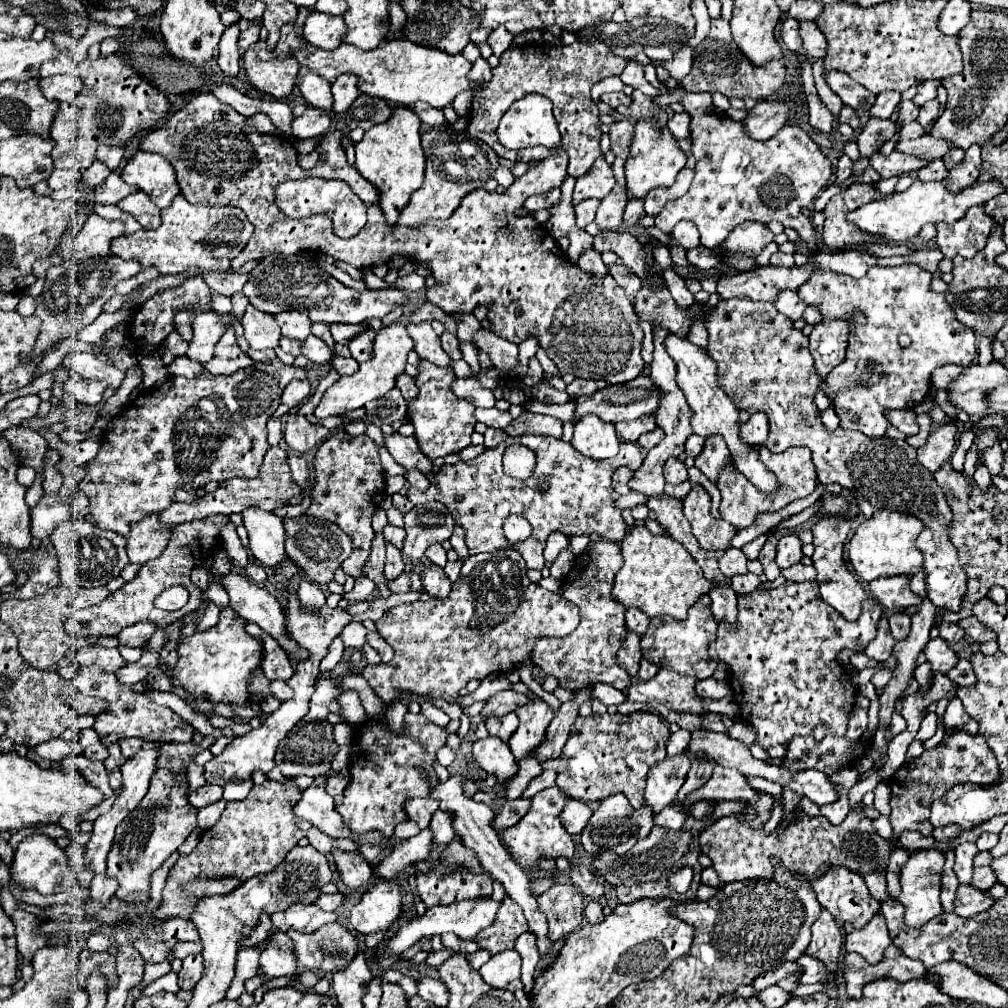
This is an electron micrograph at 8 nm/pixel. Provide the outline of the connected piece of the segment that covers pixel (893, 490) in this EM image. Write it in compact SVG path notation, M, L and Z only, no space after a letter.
M643 286L635 294L635 314L649 322L651 326L661 326L671 330L671 334L679 337L687 337L691 325L695 318L703 318L705 328L709 332L709 346L707 352L711 358L717 360L717 376L719 376L719 386L723 386L725 394L735 402L737 410L747 410L749 414L755 412L765 412L769 420L769 436L765 446L771 452L785 452L787 448L793 446L807 446L813 454L813 464L817 468L817 478L821 484L841 484L843 488L851 490L857 498L859 510L865 518L871 518L875 510L895 510L895 512L905 512L913 514L923 522L923 538L917 538L917 550L923 554L923 570L925 570L925 584L927 584L927 598L937 606L945 608L949 612L959 612L961 600L967 590L967 576L963 574L963 568L959 566L957 550L945 536L945 532L951 526L951 510L947 506L947 500L943 498L939 484L935 482L933 474L925 470L919 460L917 460L917 450L909 446L905 440L893 440L887 436L879 438L867 438L865 434L853 432L853 430L827 430L821 424L819 410L813 404L813 396L817 392L819 384L819 374L815 374L815 360L811 358L809 352L809 342L807 336L801 334L801 330L793 328L793 322L787 322L775 306L769 302L751 302L747 298L741 300L731 300L731 302L717 302L713 308L701 306L701 304L691 304L689 308L679 308L675 300L671 298L667 288L647 288Z

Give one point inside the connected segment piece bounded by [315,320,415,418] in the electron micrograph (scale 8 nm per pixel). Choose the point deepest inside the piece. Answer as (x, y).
(392, 344)

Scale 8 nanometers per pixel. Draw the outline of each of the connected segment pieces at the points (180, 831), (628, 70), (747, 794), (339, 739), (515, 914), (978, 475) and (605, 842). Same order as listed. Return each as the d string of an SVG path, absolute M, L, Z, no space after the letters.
M159 768L153 778L151 778L151 786L145 794L145 798L139 802L139 806L131 812L131 816L127 818L127 822L121 822L115 830L115 840L111 846L111 852L107 856L107 874L115 876L119 880L119 890L117 890L117 898L121 900L129 900L133 894L129 892L141 892L139 896L143 900L147 900L149 894L149 880L151 874L187 840L187 836L197 828L197 808L189 804L187 800L189 796L189 784L187 784L187 776L185 774L177 774L173 776L167 768Z
M629 60L629 62L627 62L627 66L625 66L623 74L621 74L621 80L623 80L623 84L627 84L627 86L631 86L631 88L643 92L643 94L647 94L649 98L663 94L661 90L657 90L655 86L651 86L651 84L643 78L643 66L639 66L635 60Z
M715 766L711 778L695 792L691 792L683 804L681 810L691 808L695 802L721 802L721 800L735 800L735 798L755 798L755 790L747 784L747 780L731 768L723 768L723 766Z
M335 724L333 726L333 736L335 736L335 742L339 746L351 744L351 726L347 726L347 724Z
M506 897L498 909L496 919L485 930L475 936L481 950L489 954L499 954L515 946L515 940L528 931L528 923L521 908L511 898Z
M981 466L981 468L977 468L977 470L975 470L975 484L977 484L983 492L993 484L991 474L989 474L989 470L987 470L985 466Z
M615 794L605 798L599 808L589 818L589 824L581 832L581 844L589 854L599 854L603 850L615 850L617 854L623 854L635 846L637 840L647 838L649 830L653 826L653 810L649 806L641 806L639 810L631 808L629 800L623 794Z

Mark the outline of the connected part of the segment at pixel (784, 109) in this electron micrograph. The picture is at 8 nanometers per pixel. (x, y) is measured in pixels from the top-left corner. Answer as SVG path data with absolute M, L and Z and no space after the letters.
M757 102L749 112L747 118L743 120L745 132L753 140L769 140L775 136L787 122L787 116L795 110L797 106L793 102Z

